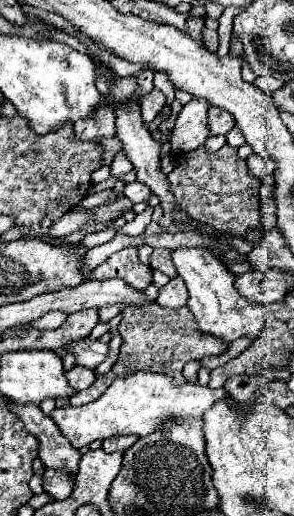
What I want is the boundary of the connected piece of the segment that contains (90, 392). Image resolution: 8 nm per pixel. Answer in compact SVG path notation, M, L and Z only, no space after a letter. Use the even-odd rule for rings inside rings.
M150 303L142 307L126 307L122 315L124 315L124 319L120 321L122 347L120 347L117 362L106 375L96 375L94 379L96 383L90 389L76 391L74 397L70 397L70 405L84 405L94 401L96 397L102 395L102 391L108 389L108 385L116 377L125 377L133 371L170 373L174 381L178 381L182 367L188 361L196 361L206 355L222 355L228 349L228 345L224 341L218 341L218 337L210 337L208 333L198 333L198 327L194 325L194 315L186 307L166 309L166 307L160 307L158 303Z

